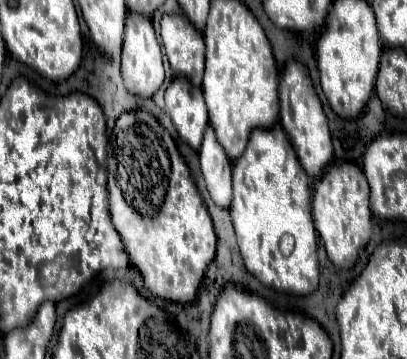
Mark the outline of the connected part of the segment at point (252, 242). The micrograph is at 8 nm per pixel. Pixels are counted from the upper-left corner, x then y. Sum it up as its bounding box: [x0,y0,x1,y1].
[229,125,319,295]

